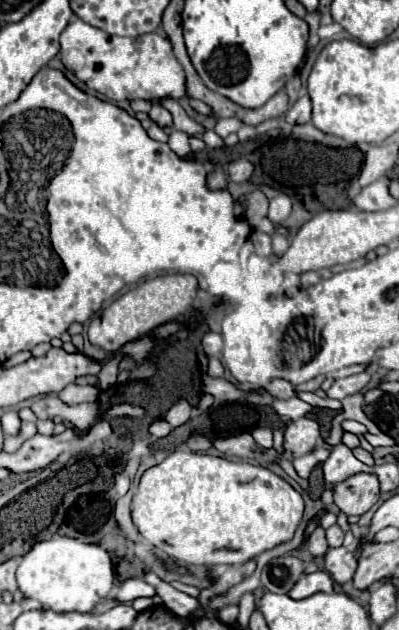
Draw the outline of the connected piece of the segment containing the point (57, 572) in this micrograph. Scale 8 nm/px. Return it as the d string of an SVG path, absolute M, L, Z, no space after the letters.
M54 536L34 544L34 548L22 558L16 580L26 598L40 600L54 612L92 612L92 608L112 592L114 568L108 552L98 544Z

